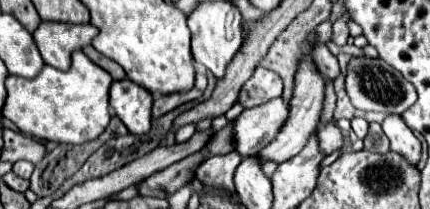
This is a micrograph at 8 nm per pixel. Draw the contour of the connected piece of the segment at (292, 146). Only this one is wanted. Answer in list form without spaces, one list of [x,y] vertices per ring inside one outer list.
[[[311,31],[307,35],[307,39],[301,43],[301,61],[299,61],[299,69],[295,71],[295,91],[293,91],[293,97],[289,101],[289,115],[287,115],[287,123],[283,123],[283,129],[279,129],[279,135],[267,145],[263,147],[259,153],[257,153],[257,159],[259,163],[267,163],[267,161],[273,161],[273,163],[283,163],[291,157],[295,157],[305,145],[307,145],[307,139],[317,131],[319,127],[319,117],[321,117],[321,111],[323,111],[323,99],[325,99],[325,79],[323,75],[319,73],[319,69],[315,67],[313,59],[311,59],[311,51],[313,47],[317,45],[317,35],[315,31]]]

